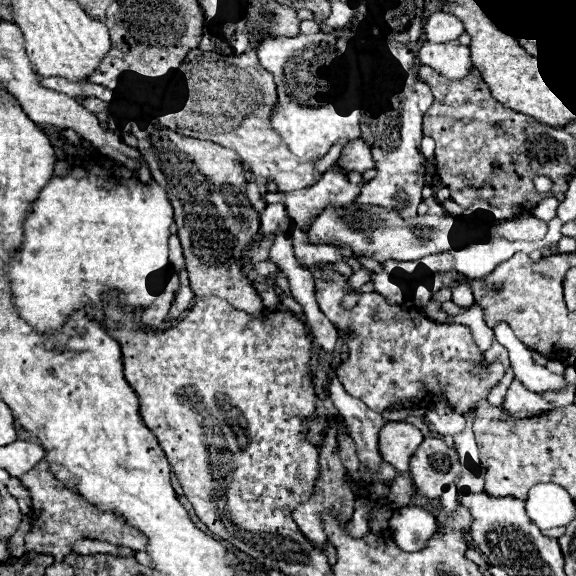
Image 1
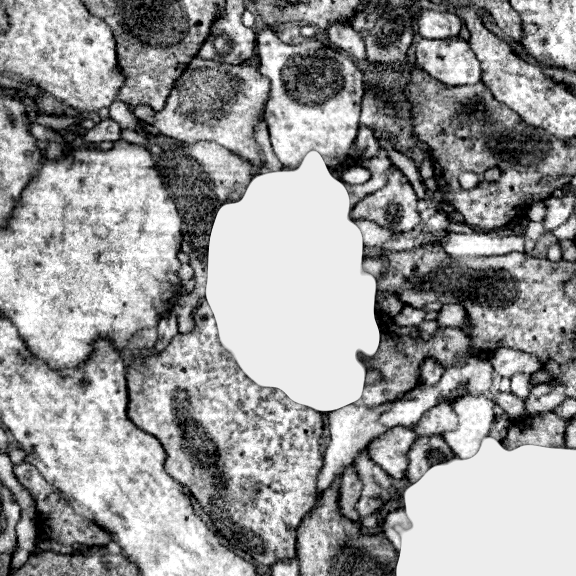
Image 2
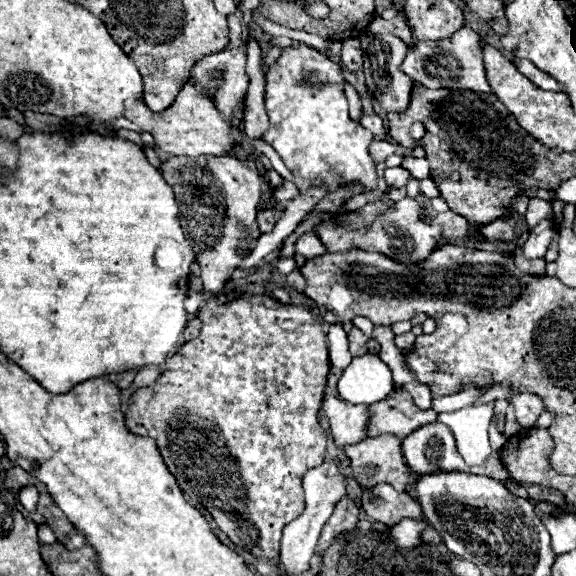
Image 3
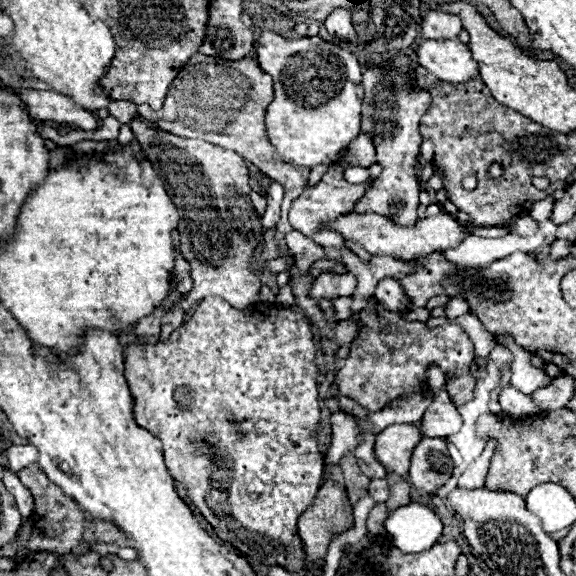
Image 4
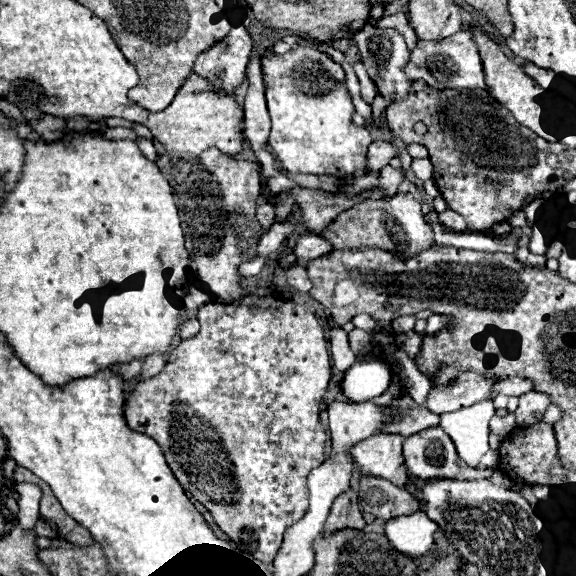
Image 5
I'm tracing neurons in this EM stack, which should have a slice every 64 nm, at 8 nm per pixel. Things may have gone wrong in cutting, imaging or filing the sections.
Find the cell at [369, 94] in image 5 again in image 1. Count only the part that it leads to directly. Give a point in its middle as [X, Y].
[341, 17]

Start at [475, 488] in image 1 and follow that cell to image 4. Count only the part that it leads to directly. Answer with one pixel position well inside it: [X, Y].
[474, 478]

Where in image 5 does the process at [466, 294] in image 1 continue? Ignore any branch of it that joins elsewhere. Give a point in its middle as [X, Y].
[438, 322]

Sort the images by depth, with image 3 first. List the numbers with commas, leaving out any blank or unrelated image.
3, 5, 2, 4, 1

